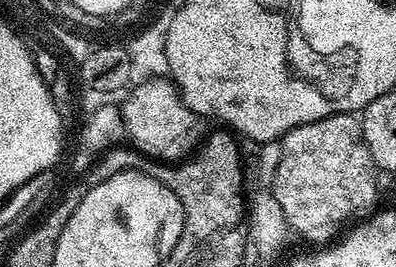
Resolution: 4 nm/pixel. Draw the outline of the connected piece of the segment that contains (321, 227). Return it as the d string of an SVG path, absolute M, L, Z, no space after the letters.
M336 114L302 124L282 137L281 143L281 166L277 166L273 191L294 235L296 232L311 246L326 245L354 216L367 212L363 204L376 207L377 169L365 146L363 125L356 117Z

